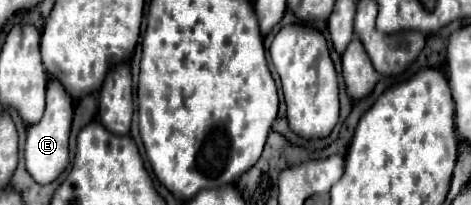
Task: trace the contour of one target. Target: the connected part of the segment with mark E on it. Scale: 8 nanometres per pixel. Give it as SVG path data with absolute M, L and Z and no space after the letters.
M51 80L47 86L47 108L45 108L43 118L41 122L27 128L25 164L27 164L27 172L33 176L37 184L53 182L67 168L71 120L73 120L73 100L57 80Z

